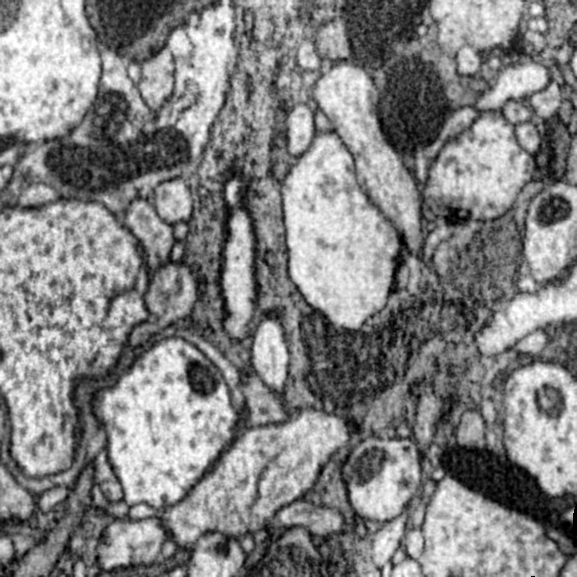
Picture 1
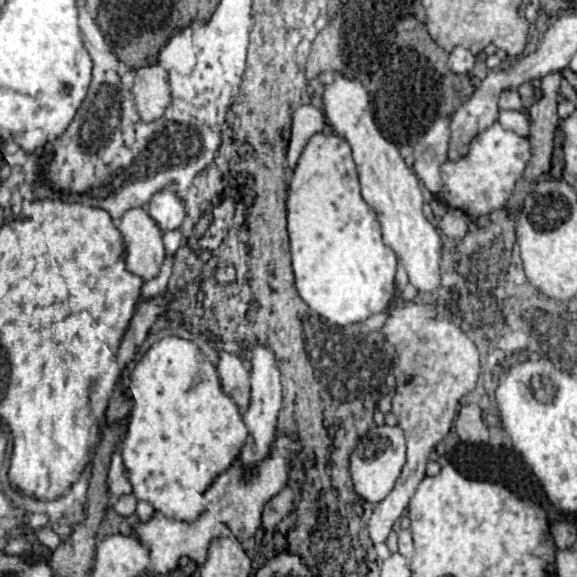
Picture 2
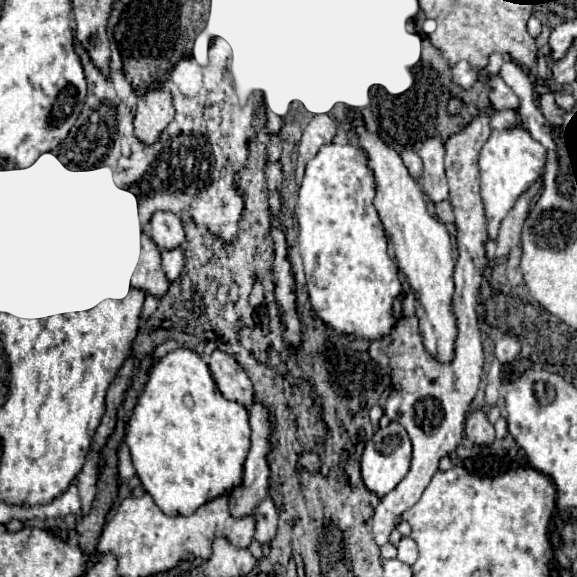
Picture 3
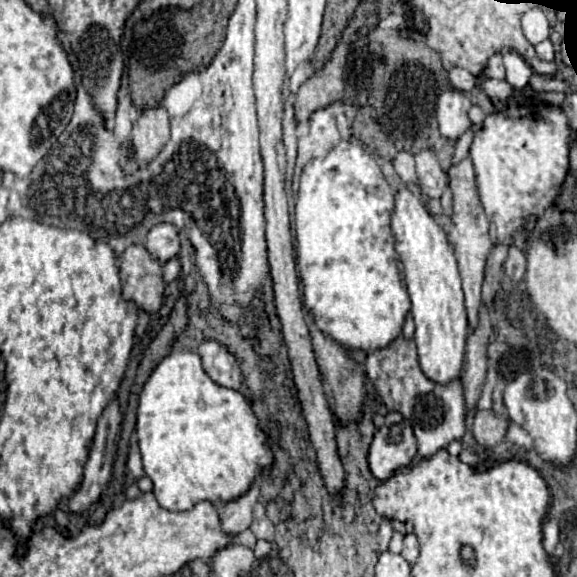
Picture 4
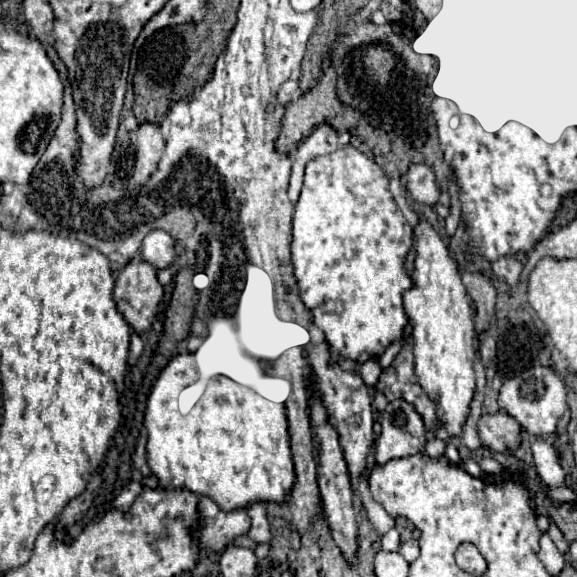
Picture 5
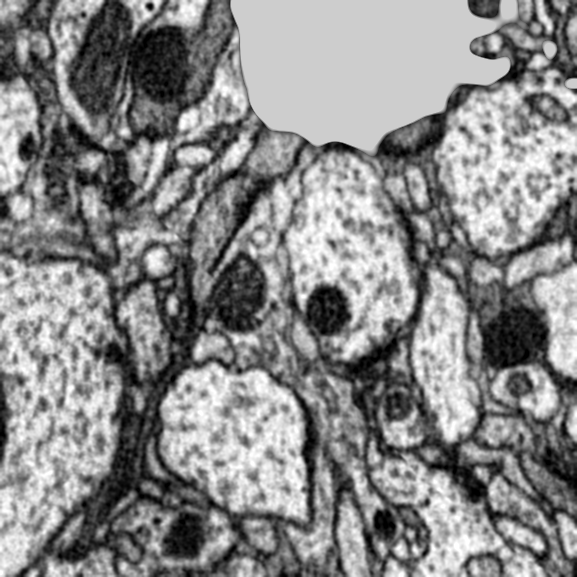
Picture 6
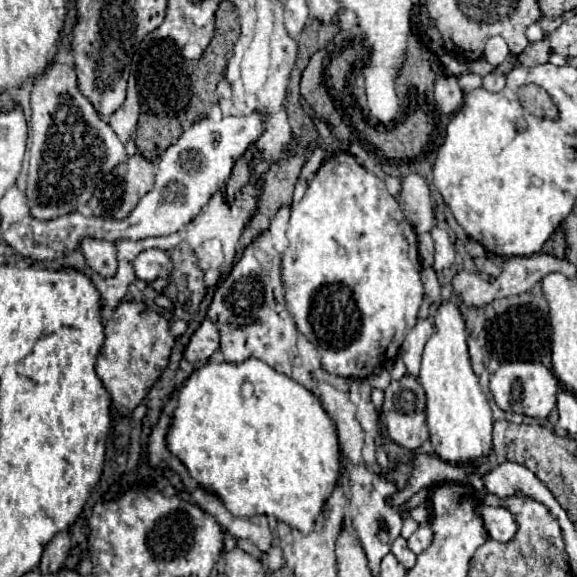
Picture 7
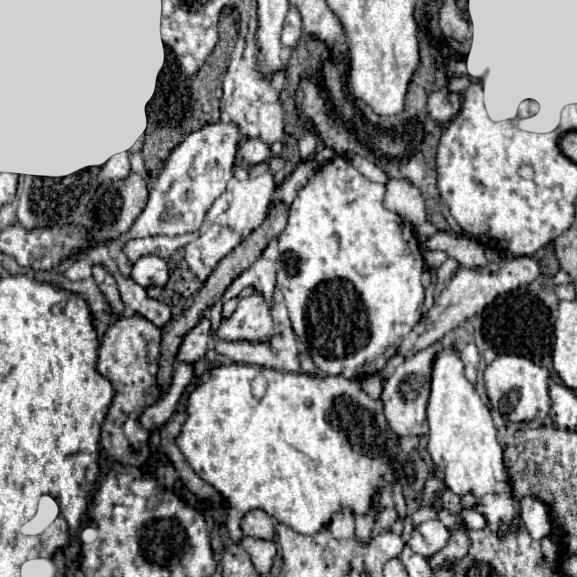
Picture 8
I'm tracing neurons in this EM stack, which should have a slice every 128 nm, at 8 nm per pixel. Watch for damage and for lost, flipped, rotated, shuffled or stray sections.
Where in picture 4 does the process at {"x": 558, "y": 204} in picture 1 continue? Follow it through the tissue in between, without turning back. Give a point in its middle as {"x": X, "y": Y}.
{"x": 563, "y": 277}

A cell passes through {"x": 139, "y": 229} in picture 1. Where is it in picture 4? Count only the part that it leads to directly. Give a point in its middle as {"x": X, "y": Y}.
{"x": 141, "y": 281}

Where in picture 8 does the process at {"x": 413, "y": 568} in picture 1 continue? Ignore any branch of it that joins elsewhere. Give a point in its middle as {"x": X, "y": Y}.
{"x": 396, "y": 575}

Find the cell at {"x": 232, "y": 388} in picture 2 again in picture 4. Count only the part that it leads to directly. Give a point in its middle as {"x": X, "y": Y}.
{"x": 218, "y": 363}

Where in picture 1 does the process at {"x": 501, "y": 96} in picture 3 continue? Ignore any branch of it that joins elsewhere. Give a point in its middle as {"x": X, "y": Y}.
{"x": 515, "y": 112}

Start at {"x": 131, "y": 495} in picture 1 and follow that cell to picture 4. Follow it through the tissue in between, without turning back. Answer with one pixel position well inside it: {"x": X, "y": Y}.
{"x": 198, "y": 443}

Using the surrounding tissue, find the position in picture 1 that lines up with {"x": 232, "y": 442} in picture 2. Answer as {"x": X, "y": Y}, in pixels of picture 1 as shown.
{"x": 236, "y": 449}

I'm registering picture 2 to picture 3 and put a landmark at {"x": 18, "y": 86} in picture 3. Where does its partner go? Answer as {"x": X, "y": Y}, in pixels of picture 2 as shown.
{"x": 14, "y": 79}

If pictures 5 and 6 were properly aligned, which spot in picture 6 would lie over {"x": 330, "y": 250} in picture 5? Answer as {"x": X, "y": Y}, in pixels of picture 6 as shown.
{"x": 326, "y": 246}

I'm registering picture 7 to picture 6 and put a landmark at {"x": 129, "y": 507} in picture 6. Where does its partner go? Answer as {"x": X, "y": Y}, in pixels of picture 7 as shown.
{"x": 125, "y": 503}

